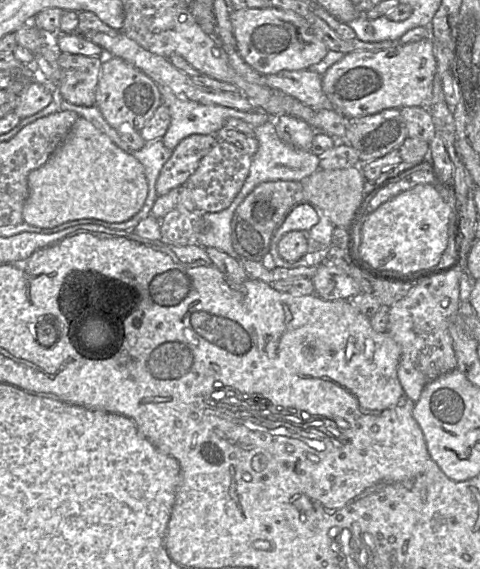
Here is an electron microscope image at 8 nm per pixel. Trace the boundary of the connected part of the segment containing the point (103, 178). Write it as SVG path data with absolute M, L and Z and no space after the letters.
M79 117L46 163L30 172L28 198L23 206L22 217L27 224L46 229L82 218L93 218L110 223L124 222L141 210L147 194L148 184L144 166L135 157L116 146L94 124Z

